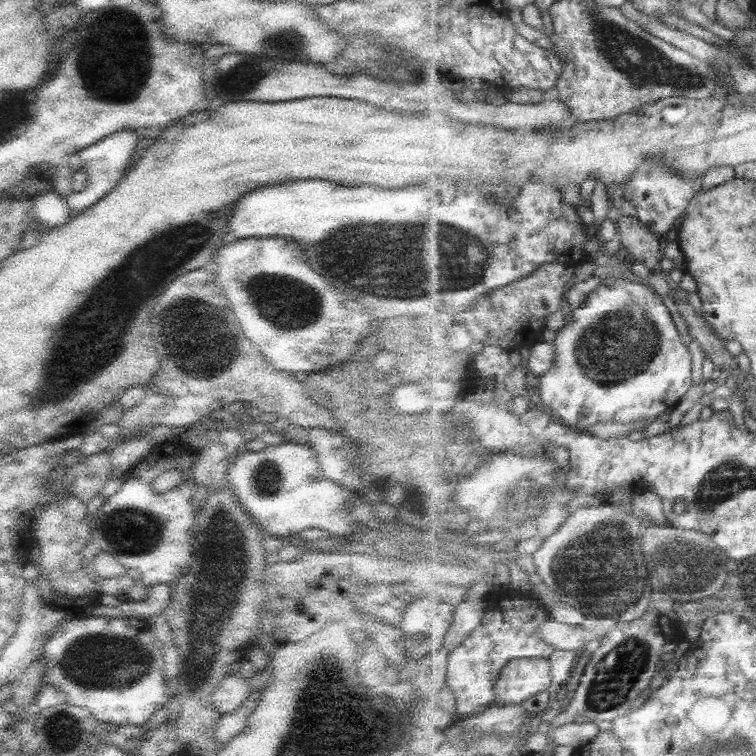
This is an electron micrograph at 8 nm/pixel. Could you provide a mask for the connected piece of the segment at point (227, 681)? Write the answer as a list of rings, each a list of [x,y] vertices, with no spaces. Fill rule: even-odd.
[[[241,674],[227,675],[212,693],[212,702],[216,704],[222,716],[236,712],[244,704],[252,692],[250,680]]]

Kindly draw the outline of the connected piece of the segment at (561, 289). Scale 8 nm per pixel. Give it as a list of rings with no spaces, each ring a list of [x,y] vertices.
[[[562,262],[546,264],[525,279],[478,299],[464,317],[473,340],[482,341],[485,346],[502,346],[509,350],[524,346],[531,348],[542,341],[541,333],[548,326],[548,316],[562,310],[570,290],[568,284],[575,282],[574,269]]]

